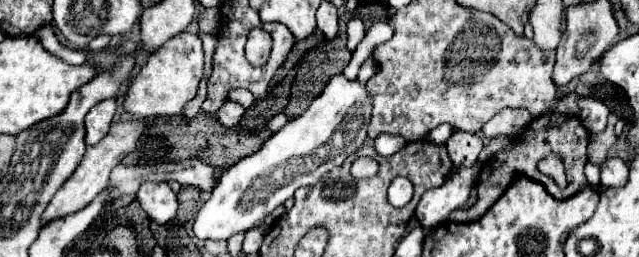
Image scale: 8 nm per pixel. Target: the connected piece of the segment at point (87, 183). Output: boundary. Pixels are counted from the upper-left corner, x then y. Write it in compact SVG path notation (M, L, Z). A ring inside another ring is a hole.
M118 122L118 124L112 124L110 132L94 146L88 146L86 148L86 154L84 158L80 160L78 168L74 170L74 174L66 180L66 184L54 194L54 198L50 200L46 212L42 214L42 226L46 226L50 220L58 220L62 216L68 216L68 214L74 214L82 208L86 208L106 186L108 186L108 176L112 172L112 168L116 164L122 162L122 158L134 150L136 146L136 140L138 136L142 134L144 130L144 124L142 122Z

